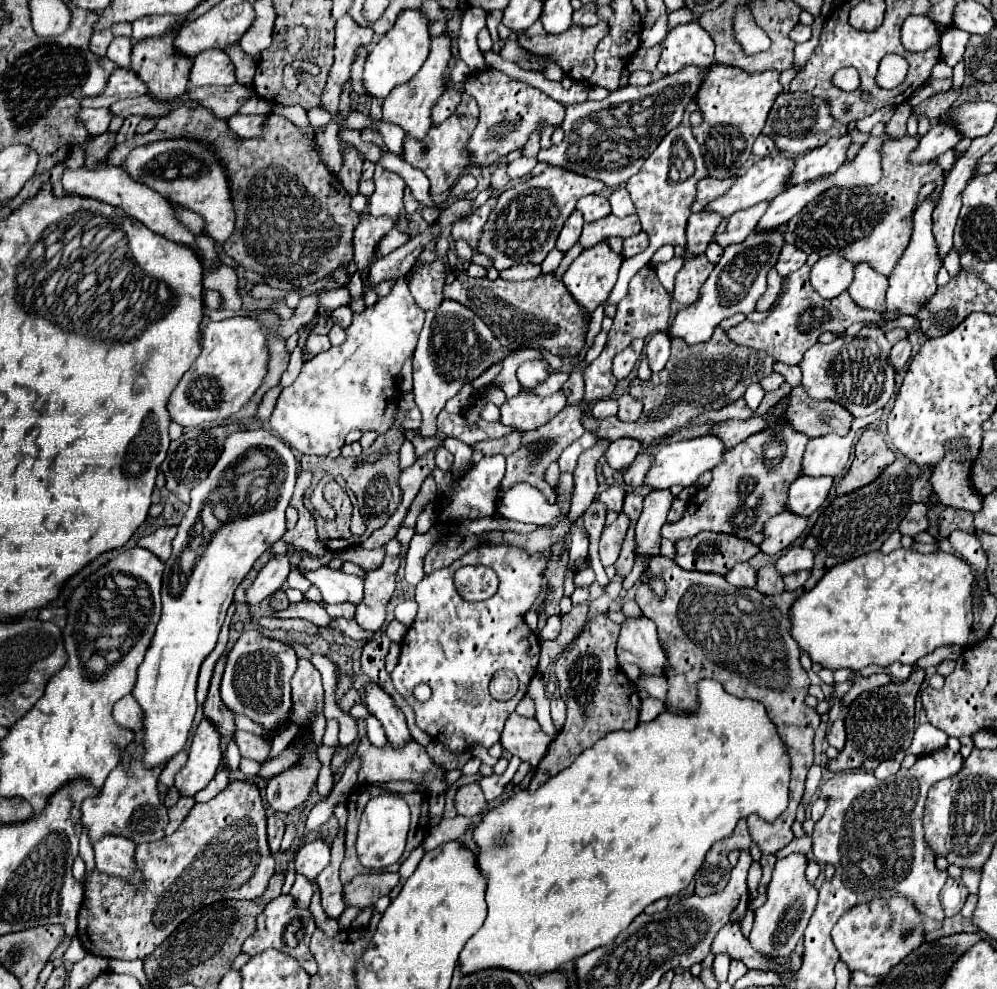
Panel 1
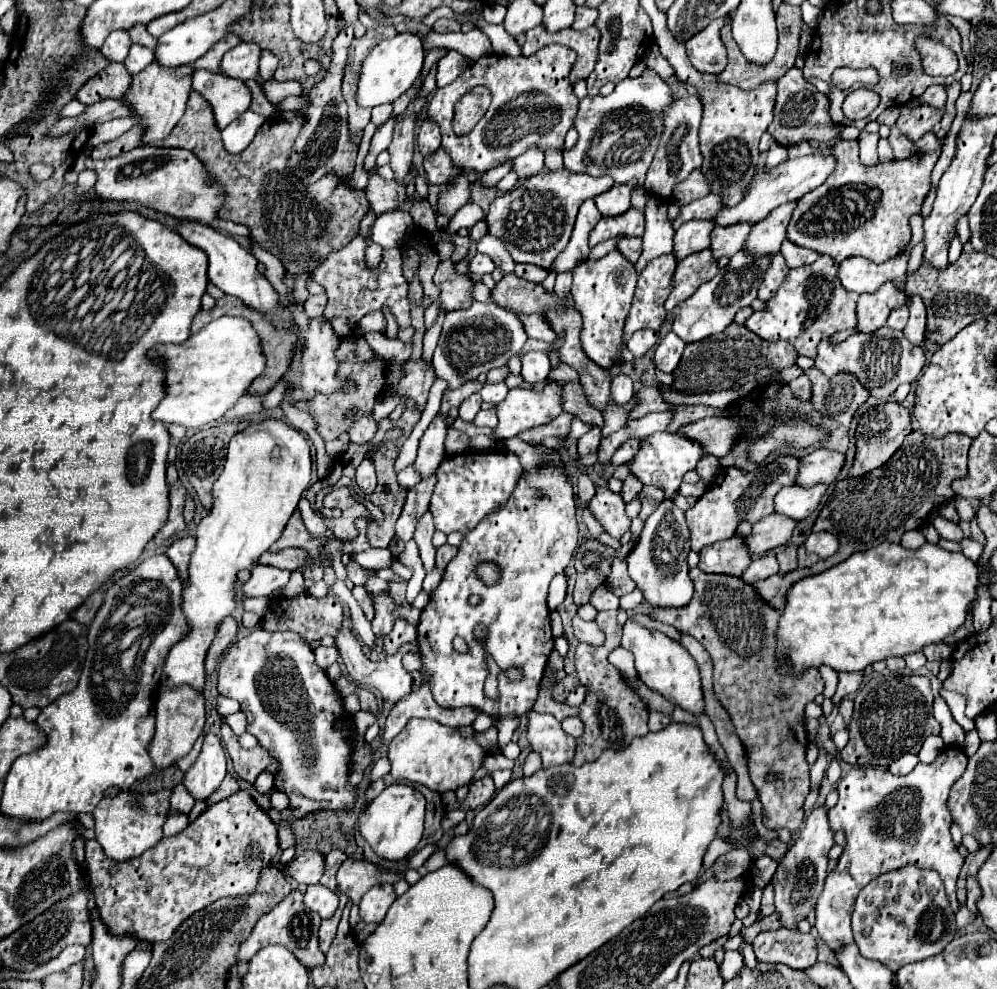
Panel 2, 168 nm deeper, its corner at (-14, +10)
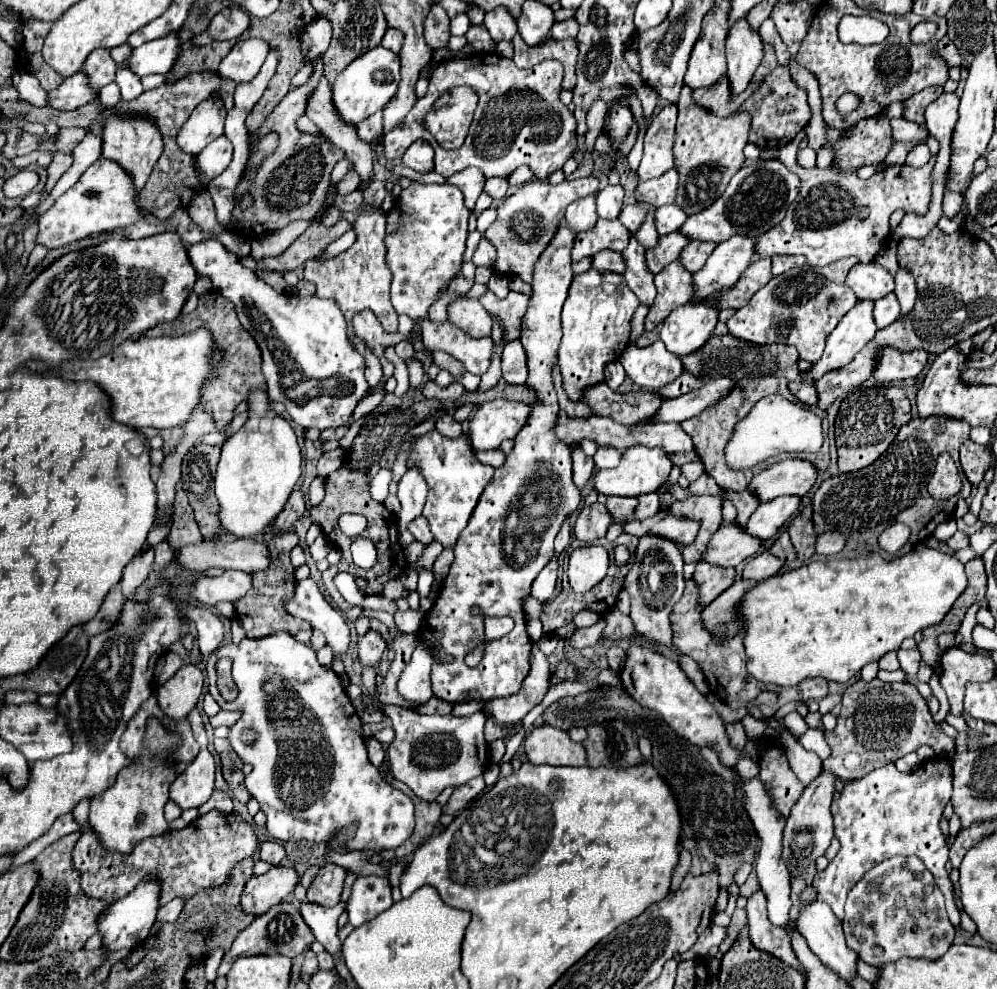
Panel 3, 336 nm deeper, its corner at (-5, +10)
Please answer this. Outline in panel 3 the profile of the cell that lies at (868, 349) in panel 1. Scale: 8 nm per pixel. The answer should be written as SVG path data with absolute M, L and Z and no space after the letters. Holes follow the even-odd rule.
M883 349L883 355L879 357L879 365L875 369L875 379L879 385L893 385L899 381L905 381L909 377L917 377L929 361L927 351L911 351L911 353L899 353L897 349Z

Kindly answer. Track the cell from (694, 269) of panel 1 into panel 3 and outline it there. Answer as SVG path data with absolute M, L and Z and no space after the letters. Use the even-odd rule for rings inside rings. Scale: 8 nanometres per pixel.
M673 261L661 273L655 275L655 287L657 287L657 297L649 315L645 317L647 333L655 329L659 323L663 323L665 317L669 317L669 313L677 305L685 305L693 295L691 273L685 271L679 265L679 261Z

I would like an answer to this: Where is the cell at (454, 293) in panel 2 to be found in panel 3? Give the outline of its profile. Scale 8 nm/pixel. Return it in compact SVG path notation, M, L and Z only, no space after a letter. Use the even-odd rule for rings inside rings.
M459 297L449 305L449 321L465 329L473 339L491 337L491 315L483 309L479 299Z

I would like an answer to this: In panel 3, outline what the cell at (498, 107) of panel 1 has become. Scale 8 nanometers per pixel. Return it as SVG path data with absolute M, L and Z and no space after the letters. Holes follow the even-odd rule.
M475 53L469 59L443 61L433 69L427 93L405 115L405 121L381 137L383 157L389 161L401 159L413 141L423 139L435 149L435 171L447 179L467 167L477 167L485 179L509 177L521 165L527 165L535 179L547 179L577 153L575 117L559 101L561 79L563 67L559 61L541 61L529 69L519 69L511 59L495 53ZM459 85L471 87L479 95L479 105L463 147L447 151L437 145L431 133L423 131L421 119L431 109L431 101L441 97L447 87Z

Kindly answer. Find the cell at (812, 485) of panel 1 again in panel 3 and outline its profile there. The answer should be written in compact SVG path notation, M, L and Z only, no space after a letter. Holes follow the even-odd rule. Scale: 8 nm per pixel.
M789 495L761 503L741 529L745 529L745 533L753 537L759 537L761 541L767 541L781 529L781 525L785 525L789 517L797 513L799 501L801 499L797 495Z

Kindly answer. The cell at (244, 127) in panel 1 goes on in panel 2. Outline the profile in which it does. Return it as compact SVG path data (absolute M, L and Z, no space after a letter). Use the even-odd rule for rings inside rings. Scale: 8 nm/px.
M246 111L242 117L238 117L238 121L230 123L224 131L222 131L222 139L224 139L224 147L230 153L240 153L246 149L246 145L254 139L256 131L260 129L260 125L266 119L254 111Z

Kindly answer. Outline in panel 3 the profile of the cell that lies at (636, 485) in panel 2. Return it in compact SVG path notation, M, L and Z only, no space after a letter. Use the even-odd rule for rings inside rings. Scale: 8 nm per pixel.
M609 497L605 501L605 507L609 511L609 515L613 517L613 523L623 523L629 521L633 517L633 511L637 507L637 499L633 497Z

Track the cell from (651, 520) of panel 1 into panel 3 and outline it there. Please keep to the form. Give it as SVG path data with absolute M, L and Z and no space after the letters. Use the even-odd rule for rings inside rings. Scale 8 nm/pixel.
M655 535L641 537L637 553L635 553L635 563L631 565L623 587L631 595L631 613L629 613L629 617L633 621L633 627L641 635L673 649L673 645L669 645L671 643L669 613L671 613L673 605L681 599L683 589L685 589L683 557L681 557L679 547L673 541L663 539L663 537L655 537Z

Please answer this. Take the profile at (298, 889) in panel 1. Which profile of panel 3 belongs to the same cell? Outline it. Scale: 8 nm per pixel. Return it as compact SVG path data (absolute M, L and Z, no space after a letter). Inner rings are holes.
M347 901L340 902L335 907L321 907L315 903L301 903L301 915L315 939L325 947L325 951L333 957L341 957L341 941L337 937L337 917L347 908Z

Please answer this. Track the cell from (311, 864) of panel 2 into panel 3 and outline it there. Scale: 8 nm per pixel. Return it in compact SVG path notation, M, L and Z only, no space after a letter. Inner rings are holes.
M271 867L265 875L249 879L241 895L241 911L255 917L267 913L273 905L281 903L289 893L293 893L297 883L299 875L293 867Z

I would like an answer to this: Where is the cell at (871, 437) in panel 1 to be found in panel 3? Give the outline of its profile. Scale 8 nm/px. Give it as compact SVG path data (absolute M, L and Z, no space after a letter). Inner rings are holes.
M863 387L853 391L841 401L839 413L835 417L835 443L839 453L839 471L851 473L871 465L895 439L897 431L911 421L911 405L903 387Z

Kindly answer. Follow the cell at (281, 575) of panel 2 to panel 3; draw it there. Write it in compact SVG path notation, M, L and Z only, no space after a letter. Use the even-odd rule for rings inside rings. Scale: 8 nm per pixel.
M225 571L219 577L199 577L191 583L189 597L201 605L215 605L219 601L237 601L251 587L251 577L243 571Z

